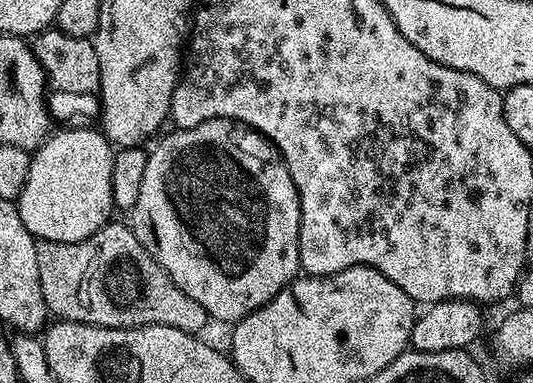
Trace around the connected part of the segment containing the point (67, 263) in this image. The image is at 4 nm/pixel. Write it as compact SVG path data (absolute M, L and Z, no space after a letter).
M107 222L100 231L85 237L85 241L62 243L61 241L45 241L41 239L36 242L37 273L41 273L41 293L45 293L45 305L48 312L52 316L69 323L88 323L94 327L151 327L156 323L173 329L181 329L190 335L199 335L202 332L202 327L209 323L209 316L205 313L205 309L201 309L201 305L197 305L197 301L193 301L193 297L185 297L185 293L181 293L181 289L177 289L177 285L169 277L169 273L165 273L165 269L161 264L147 252L145 245L141 245L141 241L137 241L135 232L131 230L126 222L115 222Z

